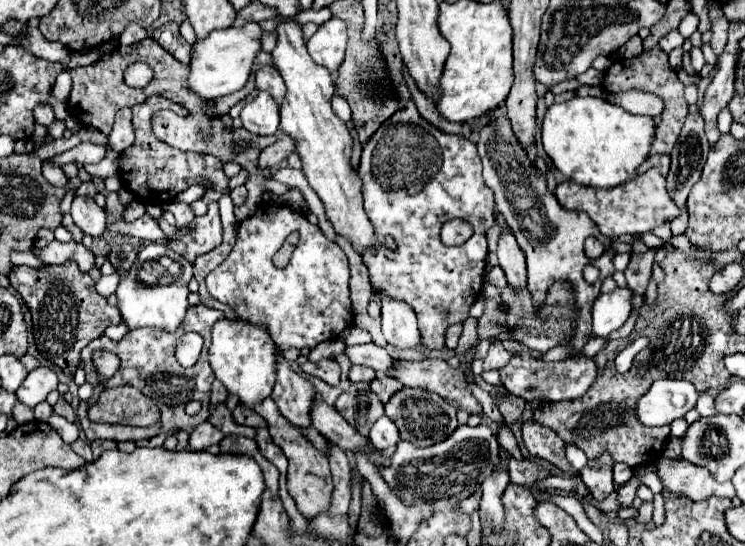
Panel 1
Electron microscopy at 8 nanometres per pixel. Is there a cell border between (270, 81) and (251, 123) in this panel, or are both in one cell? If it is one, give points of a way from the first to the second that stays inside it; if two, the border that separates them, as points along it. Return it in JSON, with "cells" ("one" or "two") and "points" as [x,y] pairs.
{"cells":"two","points":[[261,91],[266,91],[267,93],[270,93],[279,105]]}

